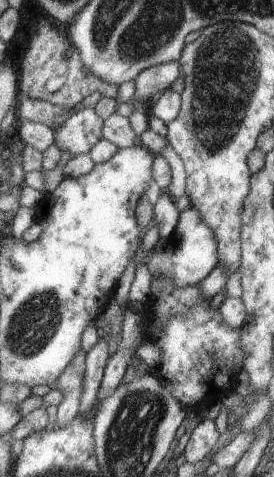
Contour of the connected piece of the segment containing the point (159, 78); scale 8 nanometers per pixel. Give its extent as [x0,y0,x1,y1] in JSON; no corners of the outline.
[117,62,180,118]

